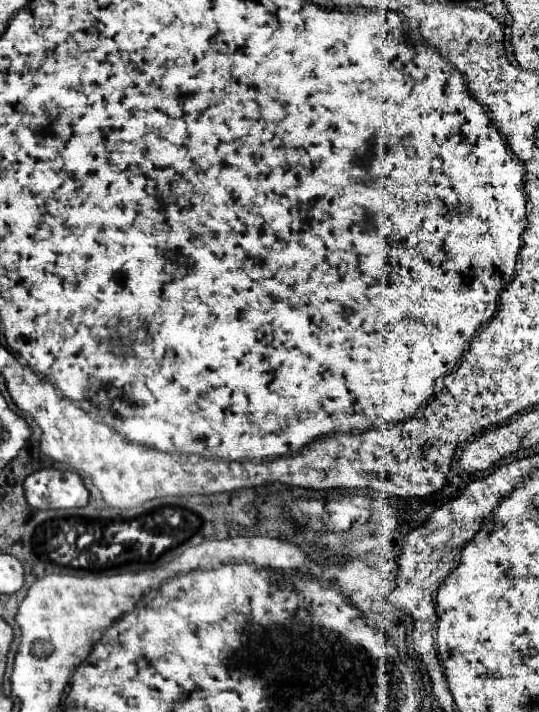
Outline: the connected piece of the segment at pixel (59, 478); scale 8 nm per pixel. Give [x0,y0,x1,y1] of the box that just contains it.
[24,469,90,509]

